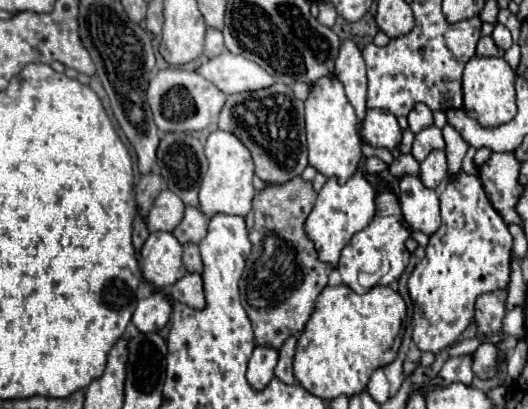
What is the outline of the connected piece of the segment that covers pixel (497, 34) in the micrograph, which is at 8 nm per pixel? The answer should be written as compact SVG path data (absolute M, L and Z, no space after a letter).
M500 23L496 25L496 29L492 33L492 39L494 39L494 43L500 49L510 49L512 47L512 35L510 35L510 31L504 25L500 25Z

